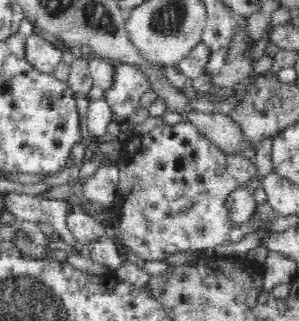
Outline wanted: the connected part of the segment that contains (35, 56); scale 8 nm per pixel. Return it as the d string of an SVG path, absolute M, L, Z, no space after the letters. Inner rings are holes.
M35 32L26 37L25 51L26 59L41 72L53 73L62 61L61 49Z

